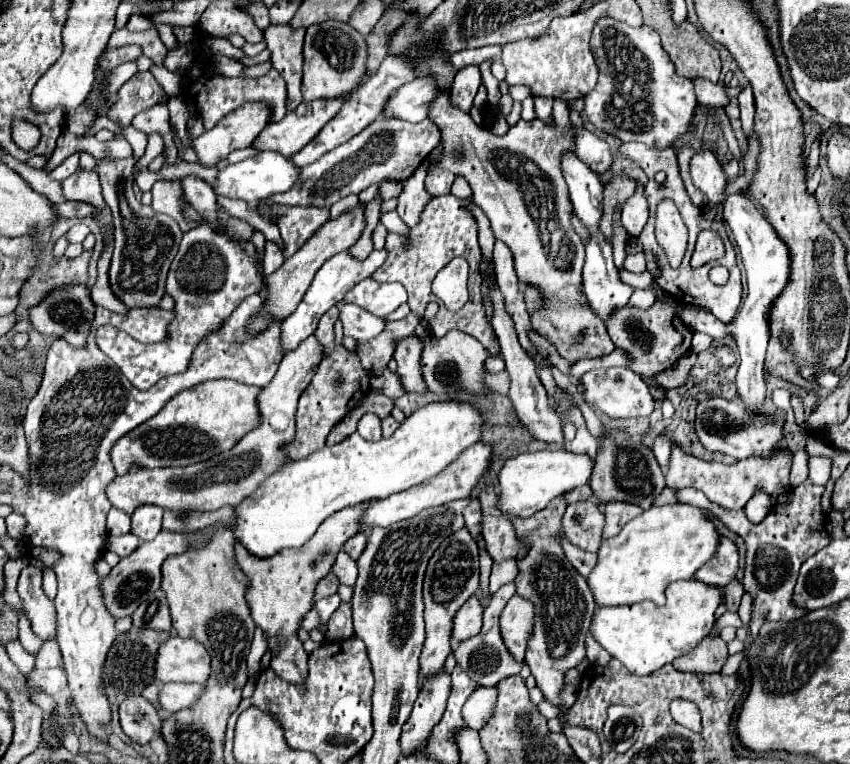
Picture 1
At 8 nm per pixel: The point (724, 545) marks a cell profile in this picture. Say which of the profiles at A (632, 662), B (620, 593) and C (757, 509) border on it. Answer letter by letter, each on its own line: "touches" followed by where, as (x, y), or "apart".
A: touches (707, 584)
B: touches (709, 558)
C: apart

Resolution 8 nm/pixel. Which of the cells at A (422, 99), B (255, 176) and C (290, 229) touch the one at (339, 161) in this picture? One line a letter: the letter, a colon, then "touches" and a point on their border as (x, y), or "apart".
A: touches (403, 120)
B: touches (286, 189)
C: touches (298, 206)

